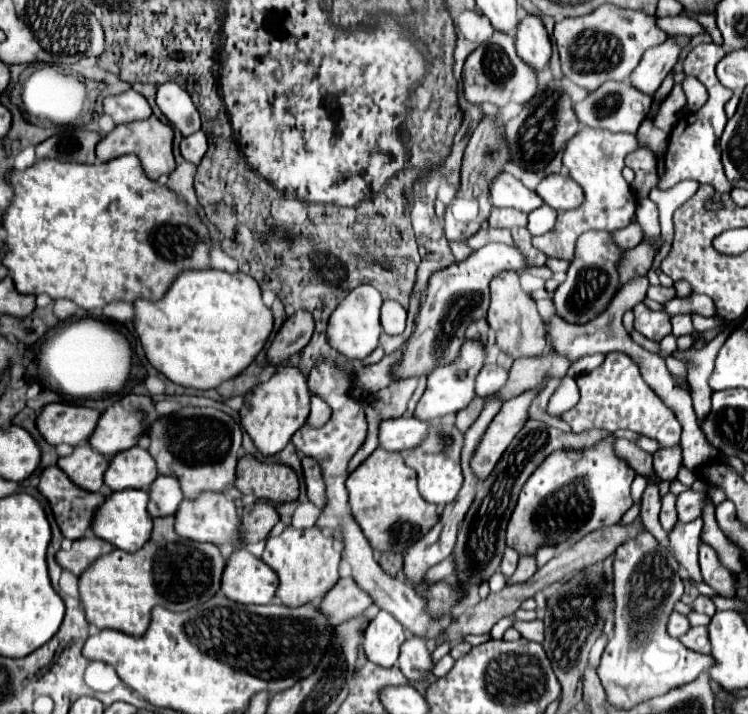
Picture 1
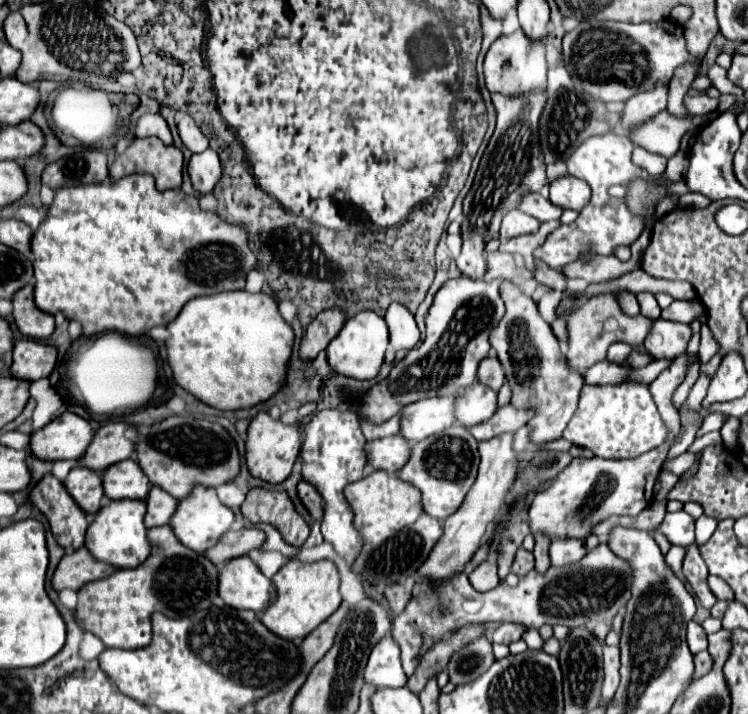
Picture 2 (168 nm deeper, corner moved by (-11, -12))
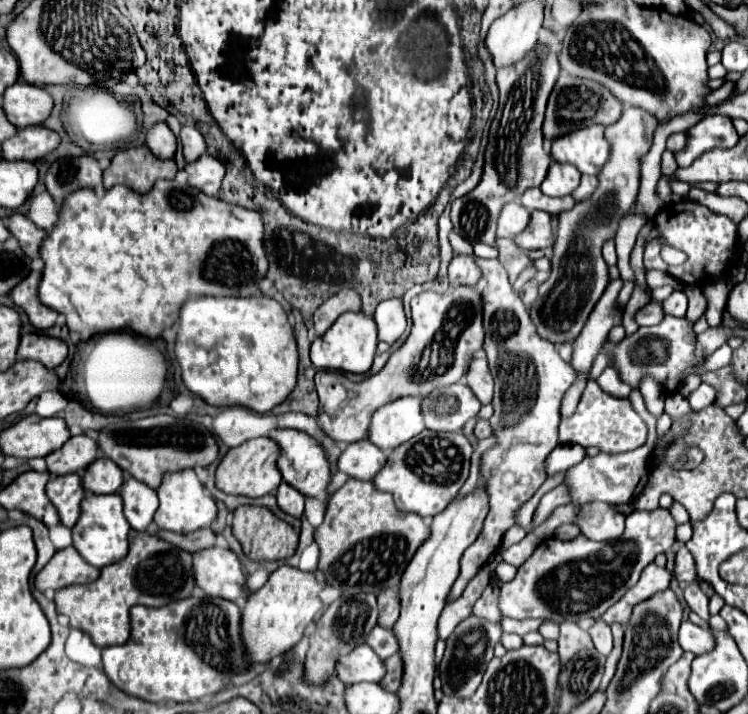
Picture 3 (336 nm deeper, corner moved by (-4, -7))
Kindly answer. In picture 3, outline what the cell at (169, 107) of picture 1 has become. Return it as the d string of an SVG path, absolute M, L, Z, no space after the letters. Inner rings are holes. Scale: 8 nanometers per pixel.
M183 125L179 139L183 145L185 161L195 161L197 157L201 157L205 153L205 139L193 125Z

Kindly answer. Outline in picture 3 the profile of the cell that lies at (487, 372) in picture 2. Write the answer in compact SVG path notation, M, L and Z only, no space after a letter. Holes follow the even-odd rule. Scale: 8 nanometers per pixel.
M473 359L469 371L467 371L467 385L473 387L473 393L477 399L487 405L493 397L493 377L487 367L487 359Z

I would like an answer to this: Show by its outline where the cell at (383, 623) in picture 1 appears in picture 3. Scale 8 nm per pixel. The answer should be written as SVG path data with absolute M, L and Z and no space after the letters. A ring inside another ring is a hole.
M367 643L355 647L337 661L337 677L347 685L379 683L381 677L385 677L385 671L385 661L373 655L373 649Z

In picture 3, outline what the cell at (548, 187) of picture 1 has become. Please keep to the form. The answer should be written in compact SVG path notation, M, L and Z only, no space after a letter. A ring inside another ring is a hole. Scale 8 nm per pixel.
M553 161L545 181L541 183L541 191L547 197L565 197L579 187L579 181L581 181L581 173L577 171L577 167L569 163Z

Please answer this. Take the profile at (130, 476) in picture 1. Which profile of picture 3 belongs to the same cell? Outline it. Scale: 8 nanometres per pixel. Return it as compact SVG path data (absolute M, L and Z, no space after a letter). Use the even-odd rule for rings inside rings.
M99 457L95 463L91 463L83 473L83 485L87 491L95 495L107 495L107 493L117 493L121 489L121 483L125 481L125 475L113 463L111 459Z

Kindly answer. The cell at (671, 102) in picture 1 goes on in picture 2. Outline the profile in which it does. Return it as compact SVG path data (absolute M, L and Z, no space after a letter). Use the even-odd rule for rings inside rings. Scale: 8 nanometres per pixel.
M684 96L684 106L690 114L710 114L718 108L718 100L708 96Z

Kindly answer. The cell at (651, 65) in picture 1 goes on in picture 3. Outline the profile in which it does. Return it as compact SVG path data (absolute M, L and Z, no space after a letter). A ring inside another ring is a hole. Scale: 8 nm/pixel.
M623 107L621 119L605 129L605 137L611 143L611 157L597 175L599 187L591 199L581 201L573 209L559 215L551 277L539 287L537 303L531 307L533 323L539 335L555 345L573 341L581 333L589 313L609 283L607 265L601 257L601 245L617 233L623 211L627 211L637 199L639 157L649 151L657 123L657 117L641 111L641 107Z

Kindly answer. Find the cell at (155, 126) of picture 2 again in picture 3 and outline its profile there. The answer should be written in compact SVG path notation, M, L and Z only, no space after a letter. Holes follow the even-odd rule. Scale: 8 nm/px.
M163 121L153 123L149 127L145 139L147 139L147 145L149 145L149 149L153 151L155 157L167 159L167 157L173 157L175 155L177 139L175 139L175 135L171 133L171 129Z

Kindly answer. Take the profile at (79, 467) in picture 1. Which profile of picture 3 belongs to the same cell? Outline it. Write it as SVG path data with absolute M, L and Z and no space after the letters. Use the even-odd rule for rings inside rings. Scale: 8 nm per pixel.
M57 475L47 483L47 495L51 503L57 507L61 523L73 527L81 515L81 501L85 499L85 487L81 475Z

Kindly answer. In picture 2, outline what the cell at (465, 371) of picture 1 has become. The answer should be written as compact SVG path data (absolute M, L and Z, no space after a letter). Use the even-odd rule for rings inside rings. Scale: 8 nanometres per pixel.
M432 396L412 402L400 412L400 436L408 442L420 442L452 426L452 404L456 396Z

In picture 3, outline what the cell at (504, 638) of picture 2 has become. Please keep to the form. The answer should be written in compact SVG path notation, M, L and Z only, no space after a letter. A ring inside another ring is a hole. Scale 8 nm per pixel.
M489 584L473 606L472 614L493 622L500 621L502 615L499 611L498 601L499 588Z

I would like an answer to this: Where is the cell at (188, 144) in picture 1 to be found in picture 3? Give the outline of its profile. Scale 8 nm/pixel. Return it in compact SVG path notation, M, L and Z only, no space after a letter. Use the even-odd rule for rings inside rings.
M203 153L193 163L185 163L185 171L189 173L191 187L197 187L205 195L217 195L225 175L225 165L209 153Z

